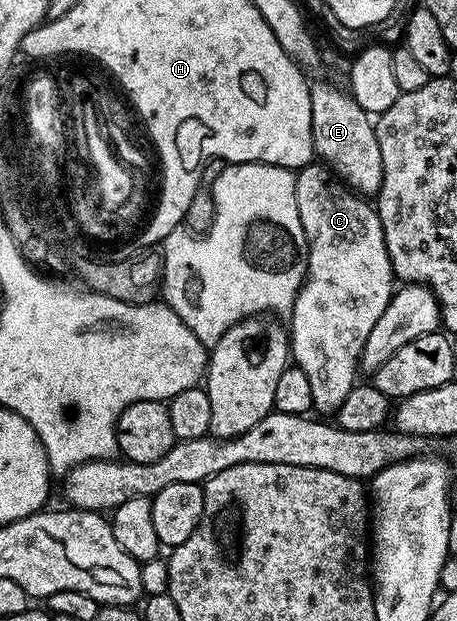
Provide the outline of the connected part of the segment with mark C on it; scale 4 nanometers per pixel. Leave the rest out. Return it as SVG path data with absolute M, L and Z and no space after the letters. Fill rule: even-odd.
M296 178L295 191L297 192L297 212L301 216L301 228L305 228L305 240L307 241L307 279L303 281L303 286L295 298L295 307L289 311L289 319L291 318L289 354L294 365L299 366L301 372L305 372L305 377L309 379L313 391L314 409L320 410L320 412L318 411L320 415L331 416L341 408L341 400L345 400L345 396L349 396L349 392L357 384L355 370L360 369L359 357L365 348L365 340L369 340L369 332L373 332L373 324L377 324L377 320L381 320L381 312L385 312L385 308L391 303L391 295L397 289L397 279L389 260L389 252L385 244L385 232L381 228L378 209L372 203L370 206L367 203L370 201L366 197L360 196L355 190L345 186L339 178L333 182L301 182Z

